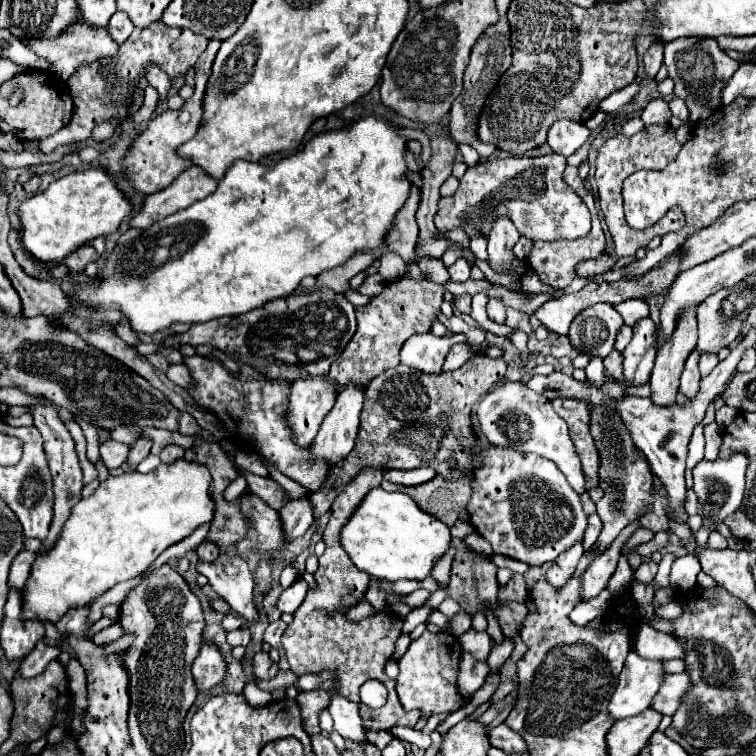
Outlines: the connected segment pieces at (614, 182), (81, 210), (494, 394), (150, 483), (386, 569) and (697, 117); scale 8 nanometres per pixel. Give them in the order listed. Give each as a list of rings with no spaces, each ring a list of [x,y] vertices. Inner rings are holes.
[[[646,125],[640,133],[626,137],[622,133],[614,133],[606,139],[606,143],[600,147],[598,151],[598,159],[596,159],[596,183],[598,183],[598,197],[600,197],[600,209],[604,213],[604,221],[608,225],[608,231],[614,239],[616,245],[616,253],[614,257],[634,257],[634,253],[640,247],[646,247],[650,243],[652,237],[662,237],[670,231],[680,231],[685,225],[685,216],[679,208],[672,208],[666,213],[664,219],[660,219],[656,225],[644,229],[644,231],[636,231],[630,229],[626,219],[624,219],[624,209],[622,209],[622,183],[628,175],[640,171],[640,169],[664,169],[670,161],[676,159],[678,151],[680,151],[680,143],[676,141],[674,129],[670,125]]]
[[[86,169],[68,173],[50,183],[46,191],[36,193],[20,203],[20,231],[22,247],[40,263],[56,263],[64,255],[76,251],[94,237],[116,233],[122,219],[132,213],[128,199],[116,189],[114,179],[102,169]]]
[[[506,381],[502,385],[494,387],[492,391],[488,391],[484,395],[484,399],[480,399],[476,403],[474,411],[478,417],[480,433],[484,433],[484,437],[492,445],[536,453],[536,455],[542,455],[542,457],[554,461],[558,465],[558,469],[566,475],[570,487],[578,495],[586,493],[584,475],[580,471],[580,459],[576,455],[576,449],[572,447],[572,439],[568,435],[568,425],[564,425],[564,421],[556,415],[556,411],[552,411],[552,405],[548,399],[544,399],[544,395],[536,395],[536,391],[528,389],[526,385],[522,385],[518,381],[514,381],[514,383]]]
[[[184,459],[170,465],[162,463],[156,471],[148,475],[142,475],[138,471],[110,475],[88,499],[80,499],[74,505],[72,515],[64,523],[56,543],[48,551],[36,553],[30,577],[26,579],[26,585],[22,589],[20,617],[24,621],[38,619],[42,623],[58,623],[70,609],[90,607],[102,593],[106,593],[116,583],[138,577],[164,549],[188,537],[198,525],[214,519],[214,503],[210,499],[208,487],[208,469],[204,465],[198,465],[194,461],[188,463]]]
[[[382,487],[370,489],[366,497],[360,501],[360,505],[354,509],[346,525],[340,529],[340,547],[348,553],[352,563],[368,573],[370,577],[376,579],[388,579],[388,581],[398,581],[398,579],[424,579],[432,573],[432,567],[436,561],[448,551],[450,547],[450,527],[444,525],[442,521],[434,519],[432,515],[424,513],[412,497],[406,493],[394,491],[388,493]]]
[[[676,39],[676,43],[668,43],[664,47],[664,65],[668,67],[668,77],[674,81],[674,95],[684,99],[690,111],[690,123],[706,123],[714,111],[720,107],[720,91],[728,83],[728,79],[734,75],[734,71],[740,67],[738,61],[730,59],[716,43],[716,39]]]

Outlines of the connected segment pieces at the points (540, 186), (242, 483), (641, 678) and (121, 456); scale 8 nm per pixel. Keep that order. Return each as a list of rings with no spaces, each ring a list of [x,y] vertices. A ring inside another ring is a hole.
[[[556,153],[480,161],[460,177],[460,187],[454,195],[438,201],[434,225],[440,233],[462,227],[468,235],[486,235],[496,215],[508,215],[524,237],[542,241],[580,239],[590,231],[590,211],[578,193],[564,183],[564,167],[566,157]]]
[[[241,475],[238,476],[238,478],[233,481],[225,490],[224,492],[224,498],[227,501],[234,501],[236,500],[241,493],[243,493],[247,489],[247,483],[244,477]]]
[[[632,651],[626,657],[624,669],[618,677],[618,685],[608,701],[608,717],[612,721],[620,721],[648,709],[648,703],[652,703],[652,695],[660,687],[660,677],[664,677],[660,661],[642,659]]]
[[[112,439],[100,445],[100,455],[102,455],[102,461],[104,461],[104,465],[106,465],[108,471],[118,469],[122,463],[126,463],[128,451],[130,451],[128,445],[116,443],[116,441],[112,441]]]

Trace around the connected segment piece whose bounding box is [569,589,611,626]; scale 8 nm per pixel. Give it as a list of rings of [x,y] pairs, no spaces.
[[[604,589],[598,596],[587,602],[579,603],[570,613],[569,618],[576,624],[584,626],[594,618],[601,616],[608,608],[611,593]]]

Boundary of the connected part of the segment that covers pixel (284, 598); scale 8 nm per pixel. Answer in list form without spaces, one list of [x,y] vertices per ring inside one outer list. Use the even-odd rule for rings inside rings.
[[[300,577],[292,587],[284,589],[282,595],[280,595],[280,599],[278,599],[278,609],[280,609],[280,613],[294,613],[294,611],[302,605],[304,595],[308,593],[306,587],[308,587],[308,583]]]

